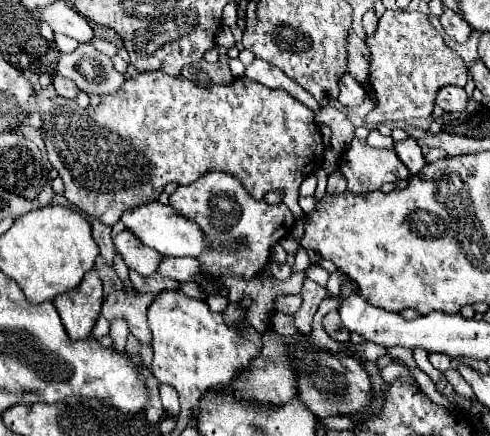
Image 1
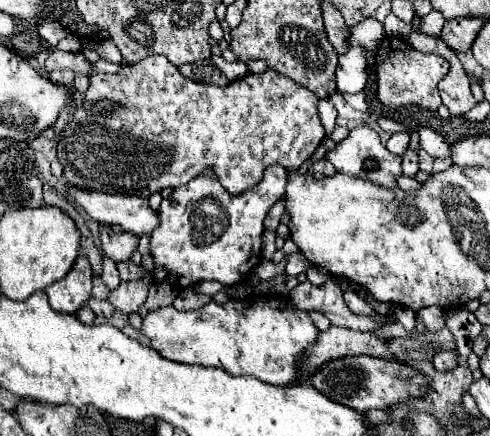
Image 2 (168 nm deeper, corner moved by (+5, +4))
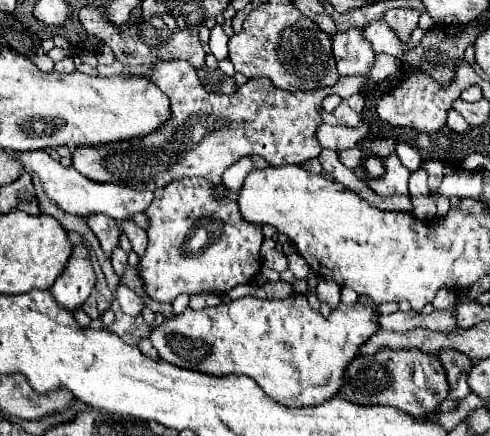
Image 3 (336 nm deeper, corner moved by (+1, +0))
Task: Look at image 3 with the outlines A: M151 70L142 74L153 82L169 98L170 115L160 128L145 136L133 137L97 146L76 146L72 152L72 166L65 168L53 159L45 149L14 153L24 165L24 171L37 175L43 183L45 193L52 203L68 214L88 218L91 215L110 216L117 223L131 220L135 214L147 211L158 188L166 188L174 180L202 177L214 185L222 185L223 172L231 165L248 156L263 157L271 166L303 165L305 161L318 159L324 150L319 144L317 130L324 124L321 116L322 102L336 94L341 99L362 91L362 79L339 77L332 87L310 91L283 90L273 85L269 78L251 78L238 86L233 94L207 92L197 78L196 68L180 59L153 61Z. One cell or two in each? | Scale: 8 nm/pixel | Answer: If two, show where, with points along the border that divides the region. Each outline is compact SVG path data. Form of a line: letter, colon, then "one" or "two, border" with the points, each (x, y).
A: two, border (72, 167), (94, 181), (112, 182), (121, 186), (138, 190), (150, 190), (152, 192)

